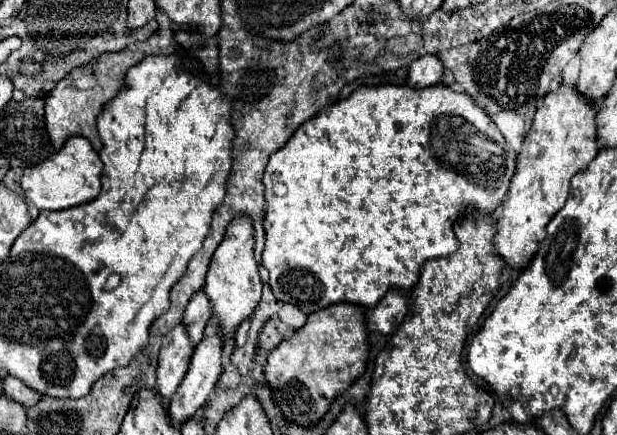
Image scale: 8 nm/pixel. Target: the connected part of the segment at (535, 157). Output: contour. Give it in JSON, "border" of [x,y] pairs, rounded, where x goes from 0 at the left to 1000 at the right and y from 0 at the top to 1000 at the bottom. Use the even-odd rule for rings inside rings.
{"border":[[[909,195],[903,209],[893,209],[870,246],[861,301],[854,306],[844,352],[838,361],[838,389],[835,402],[828,411],[828,430],[822,444],[822,457],[815,467],[812,480],[812,499],[806,503],[806,536],[799,545],[799,568],[802,582],[818,600],[818,609],[825,609],[835,623],[844,623],[857,609],[857,600],[867,591],[867,582],[874,577],[880,549],[887,545],[887,513],[900,499],[903,480],[909,480],[919,462],[919,444],[922,444],[922,416],[929,402],[942,398],[945,389],[951,389],[951,379],[961,370],[961,361],[971,347],[968,333],[968,287],[964,287],[964,251],[955,241],[955,232],[948,232],[948,223],[942,223],[932,200],[919,200]]]}

